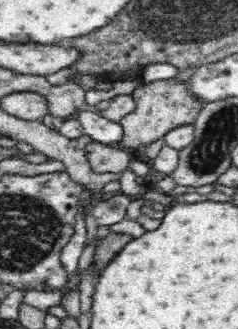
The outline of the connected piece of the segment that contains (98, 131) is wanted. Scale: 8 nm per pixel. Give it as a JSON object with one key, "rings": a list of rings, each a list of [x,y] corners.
{"rings":[[[89,107],[79,108],[74,117],[82,124],[84,131],[97,142],[104,145],[116,145],[123,138],[123,127],[120,123],[102,117]]]}

